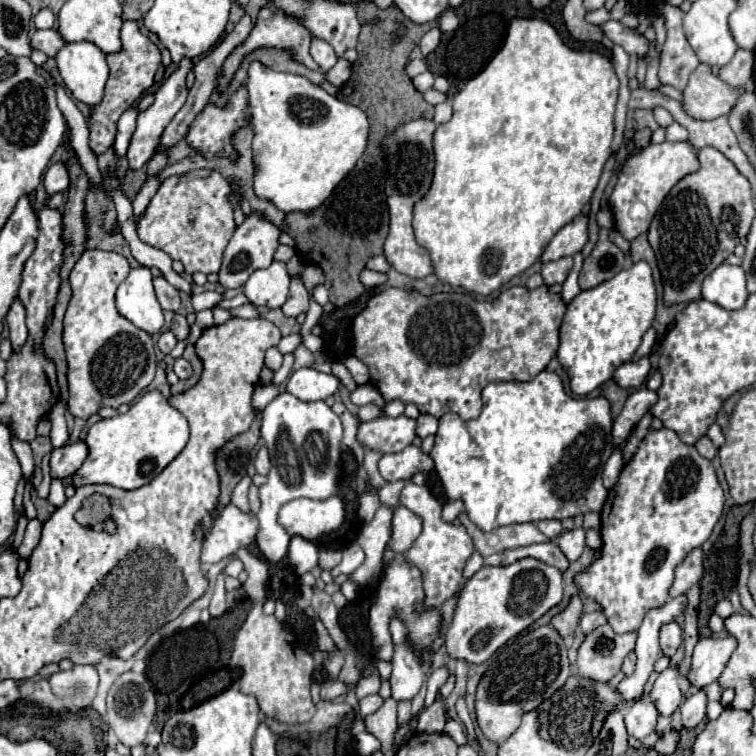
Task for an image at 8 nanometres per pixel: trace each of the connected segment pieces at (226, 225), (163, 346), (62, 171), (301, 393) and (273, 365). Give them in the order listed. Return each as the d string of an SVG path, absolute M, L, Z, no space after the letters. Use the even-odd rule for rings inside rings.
M190 170L190 172L180 174L180 176L170 176L160 184L148 210L142 214L142 218L136 220L136 226L138 226L138 236L142 242L164 250L172 260L180 260L186 268L186 274L218 272L222 266L224 248L236 230L232 186L216 170Z
M162 332L162 336L160 336L160 340L158 340L158 348L164 352L164 354L168 354L174 346L176 346L176 336L172 334L172 332Z
M56 162L48 168L48 172L44 174L44 186L48 194L56 194L60 190L66 190L70 184L68 180L68 168L64 162Z
M300 368L288 378L286 390L302 402L326 400L338 390L338 378L332 374L318 372L314 368Z
M270 348L266 352L266 362L264 362L272 372L276 372L280 366L282 366L282 354L276 350L276 348Z

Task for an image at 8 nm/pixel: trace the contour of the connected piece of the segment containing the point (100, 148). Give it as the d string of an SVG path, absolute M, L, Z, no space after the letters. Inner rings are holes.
M126 20L122 26L122 50L120 54L108 54L108 66L110 66L110 78L106 82L104 90L104 100L100 106L92 108L92 118L88 120L90 128L90 146L96 154L104 152L108 146L112 146L114 136L116 136L116 124L120 114L132 106L152 84L154 84L154 74L160 66L160 50L154 42L150 42L148 36L144 36L138 28L136 20Z

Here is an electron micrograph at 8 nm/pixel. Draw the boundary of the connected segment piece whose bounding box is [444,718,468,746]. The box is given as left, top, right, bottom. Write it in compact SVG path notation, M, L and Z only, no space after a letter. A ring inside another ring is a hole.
M450 718L448 722L446 722L446 726L444 726L444 732L448 734L448 736L452 736L454 740L456 740L456 744L460 746L460 744L466 744L468 740L466 740L466 736L464 736L464 730L462 730L462 726L454 720L454 718Z

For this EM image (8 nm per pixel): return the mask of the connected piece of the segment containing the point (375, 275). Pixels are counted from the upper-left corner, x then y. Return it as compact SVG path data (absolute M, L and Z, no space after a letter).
M368 268L360 274L360 282L362 282L366 288L382 286L382 284L386 284L386 280L388 280L388 276L386 276L384 272L374 272L374 270L368 270Z

